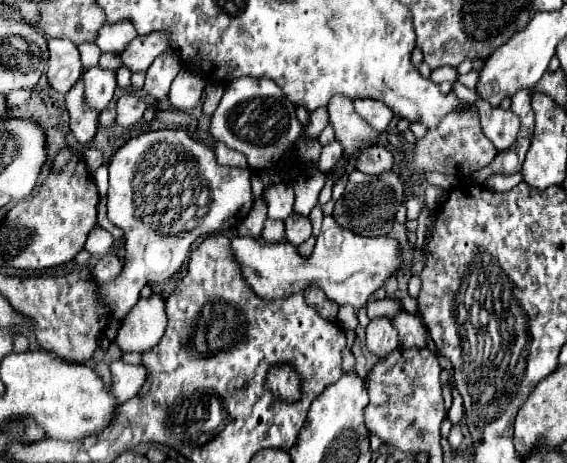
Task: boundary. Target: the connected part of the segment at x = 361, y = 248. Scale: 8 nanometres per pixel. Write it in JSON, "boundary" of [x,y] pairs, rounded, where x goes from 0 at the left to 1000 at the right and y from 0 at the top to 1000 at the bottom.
{"boundary":[[[571,464],[568,503],[547,555],[533,555],[511,525],[455,525],[444,512],[406,516],[409,551],[427,581],[427,594],[444,629],[462,646],[497,646],[543,620],[561,620],[596,659],[646,663],[653,637],[709,577],[702,521],[691,512],[638,512],[596,490],[586,464]]]}

